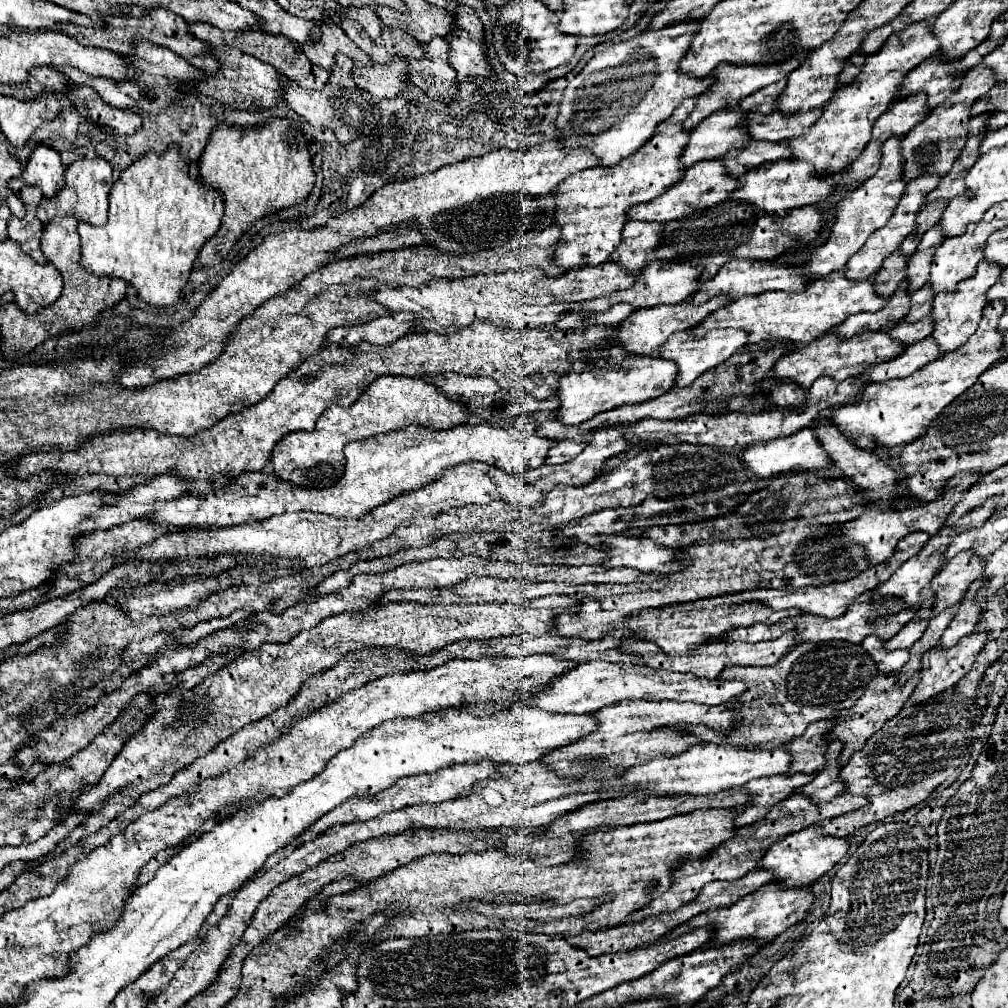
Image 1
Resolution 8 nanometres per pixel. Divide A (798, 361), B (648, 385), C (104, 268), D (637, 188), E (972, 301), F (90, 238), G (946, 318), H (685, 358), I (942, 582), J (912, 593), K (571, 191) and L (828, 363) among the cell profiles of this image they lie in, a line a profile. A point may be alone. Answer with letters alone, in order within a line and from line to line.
A L
B
C F
D K
E G
H
I
J

